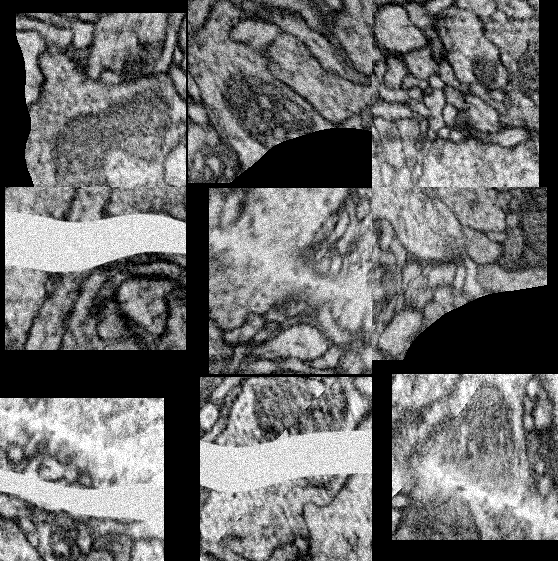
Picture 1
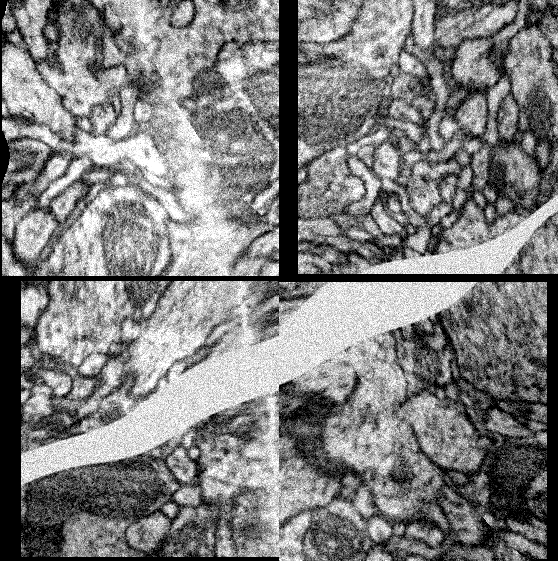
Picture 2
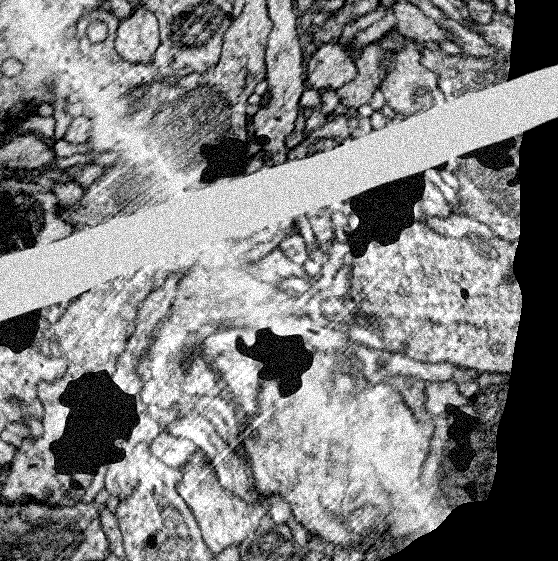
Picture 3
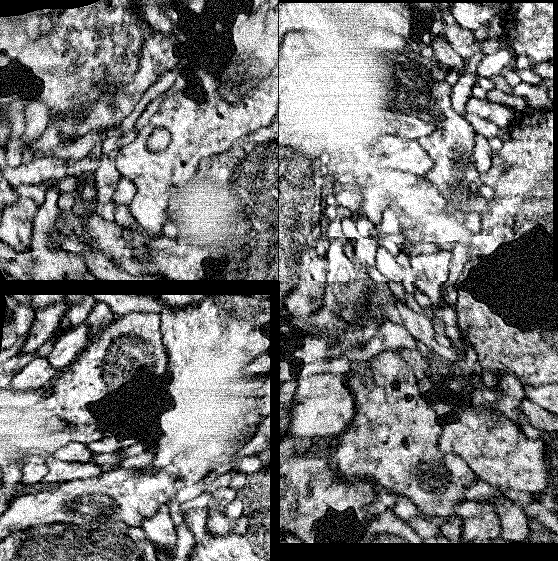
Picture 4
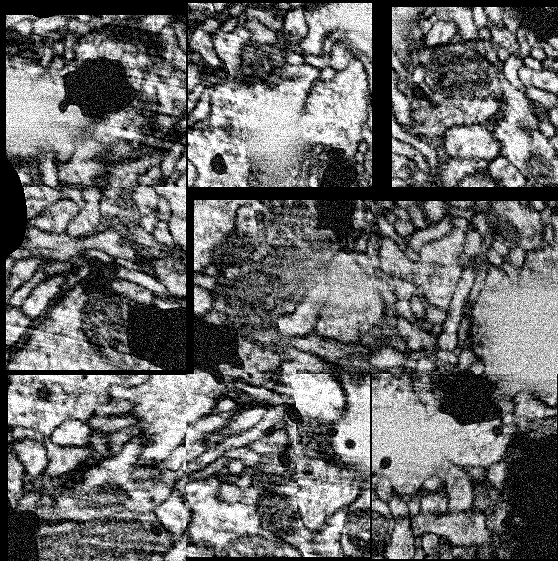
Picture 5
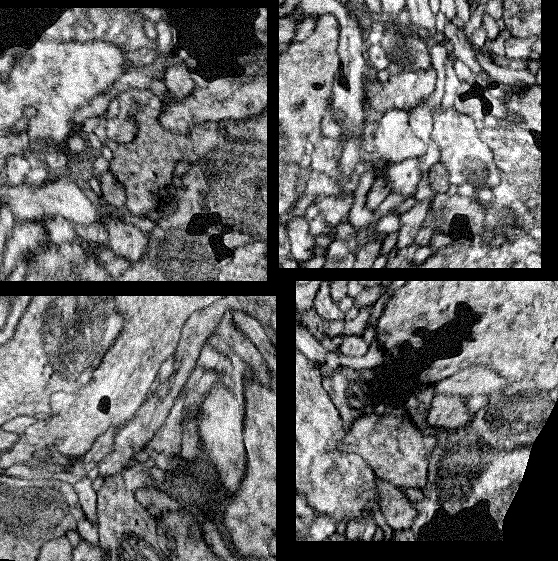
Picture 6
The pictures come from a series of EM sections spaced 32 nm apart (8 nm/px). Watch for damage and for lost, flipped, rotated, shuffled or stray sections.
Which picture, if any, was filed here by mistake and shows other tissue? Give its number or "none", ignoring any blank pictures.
none

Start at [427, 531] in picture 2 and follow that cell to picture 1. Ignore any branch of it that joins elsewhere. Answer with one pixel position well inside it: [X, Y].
[444, 273]

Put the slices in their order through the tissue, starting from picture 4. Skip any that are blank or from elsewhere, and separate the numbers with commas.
4, 5, 2, 6, 1, 3

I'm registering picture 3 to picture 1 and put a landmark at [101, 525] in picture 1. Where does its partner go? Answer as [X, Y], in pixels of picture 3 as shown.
[392, 359]

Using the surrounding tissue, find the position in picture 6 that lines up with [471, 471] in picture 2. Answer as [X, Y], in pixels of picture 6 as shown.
[419, 481]

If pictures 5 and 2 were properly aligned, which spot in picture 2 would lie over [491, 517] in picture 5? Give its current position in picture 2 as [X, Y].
[500, 560]

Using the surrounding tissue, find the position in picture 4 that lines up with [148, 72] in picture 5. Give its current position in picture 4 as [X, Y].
[131, 36]

